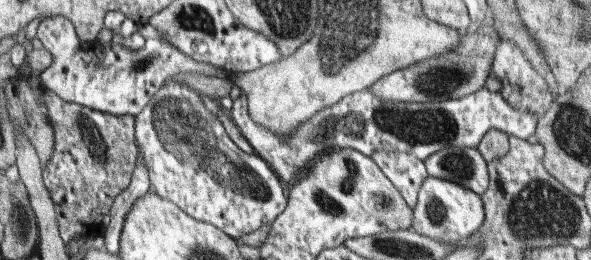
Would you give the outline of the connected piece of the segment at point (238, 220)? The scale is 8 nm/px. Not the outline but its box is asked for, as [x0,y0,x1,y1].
[135,79,287,240]

